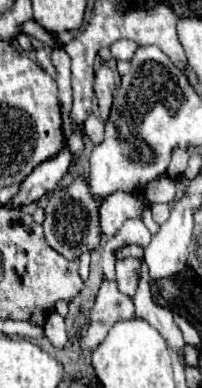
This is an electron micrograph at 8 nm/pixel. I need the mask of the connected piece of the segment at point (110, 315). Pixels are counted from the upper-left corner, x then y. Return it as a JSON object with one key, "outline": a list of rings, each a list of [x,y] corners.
{"outline":[[[103,281],[95,307],[89,317],[89,325],[83,333],[81,347],[93,351],[107,335],[107,331],[117,323],[117,321],[127,321],[135,317],[133,309],[133,299],[125,297],[115,281]]]}

